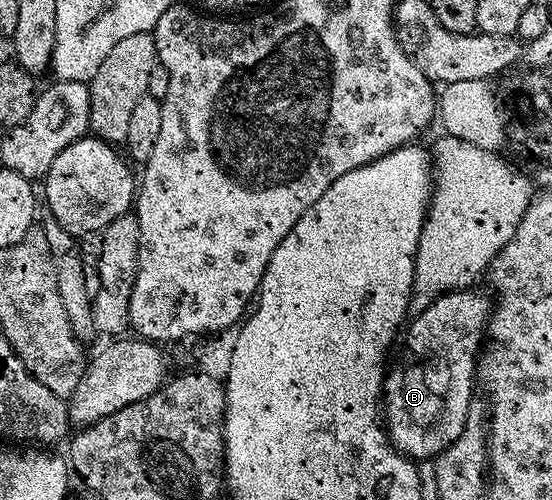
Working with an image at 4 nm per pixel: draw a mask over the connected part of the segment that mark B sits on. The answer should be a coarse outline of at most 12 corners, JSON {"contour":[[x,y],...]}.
{"contour":[[432,299],[383,380],[387,438],[412,460],[457,441],[493,303]]}

